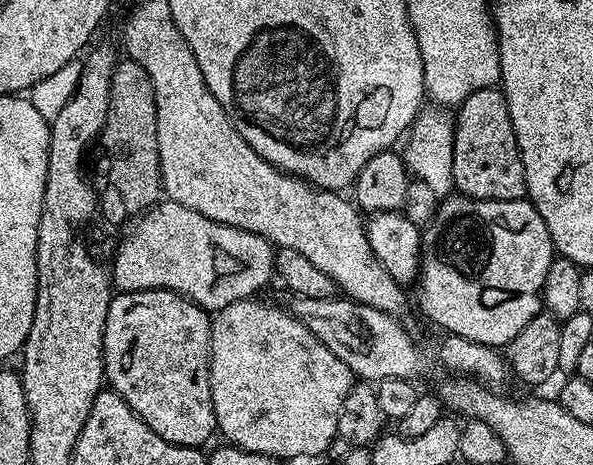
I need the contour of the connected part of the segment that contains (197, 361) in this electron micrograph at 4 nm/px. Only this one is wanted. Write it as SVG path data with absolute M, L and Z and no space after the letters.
M122 291L114 294L111 305L107 309L107 325L103 333L103 357L105 358L105 383L119 397L123 397L123 401L127 401L127 405L131 405L131 409L142 421L151 428L155 433L159 433L159 437L163 437L163 441L174 443L175 445L183 445L184 447L204 448L205 442L217 431L217 418L215 417L215 409L211 401L211 381L209 380L209 350L211 349L211 322L210 312L203 310L199 304L186 299L184 295L176 295L173 291Z

